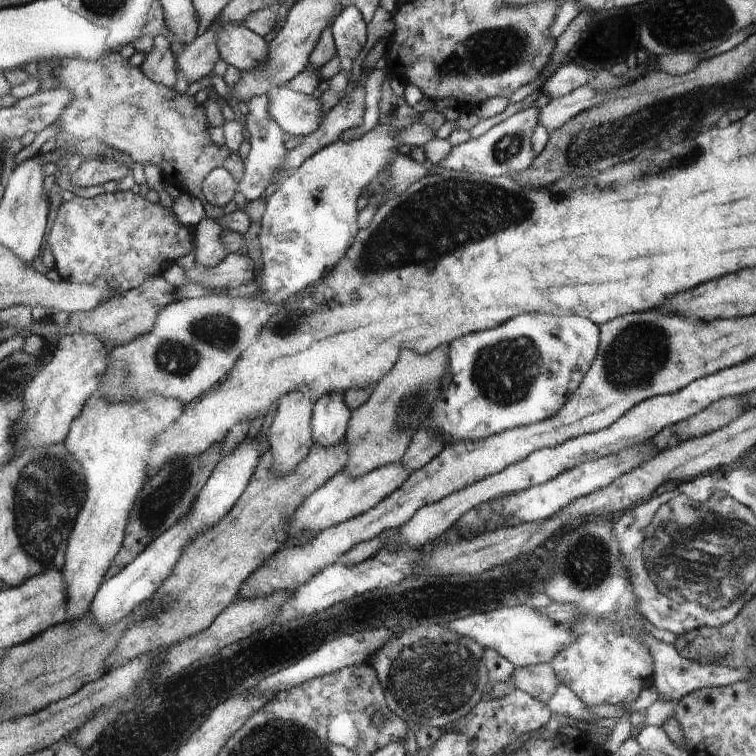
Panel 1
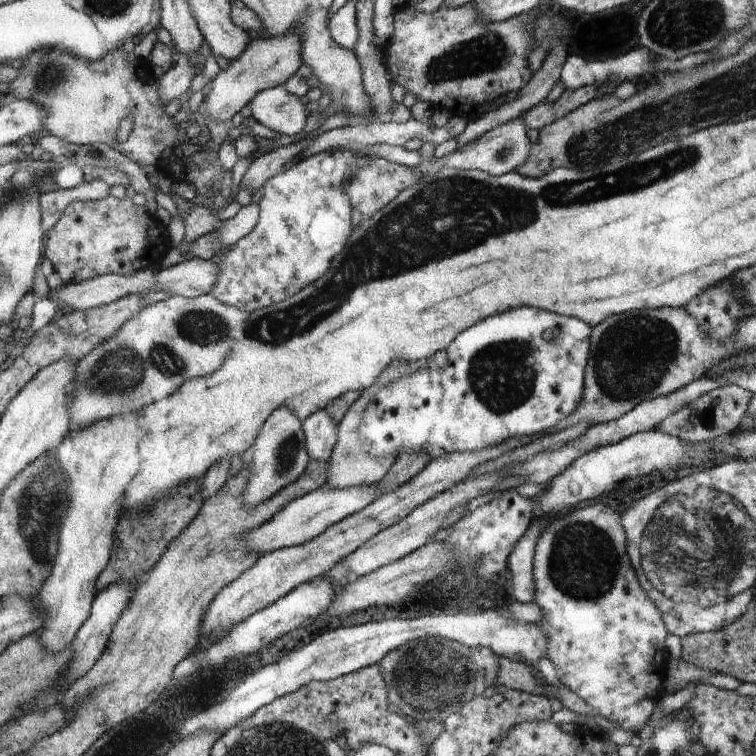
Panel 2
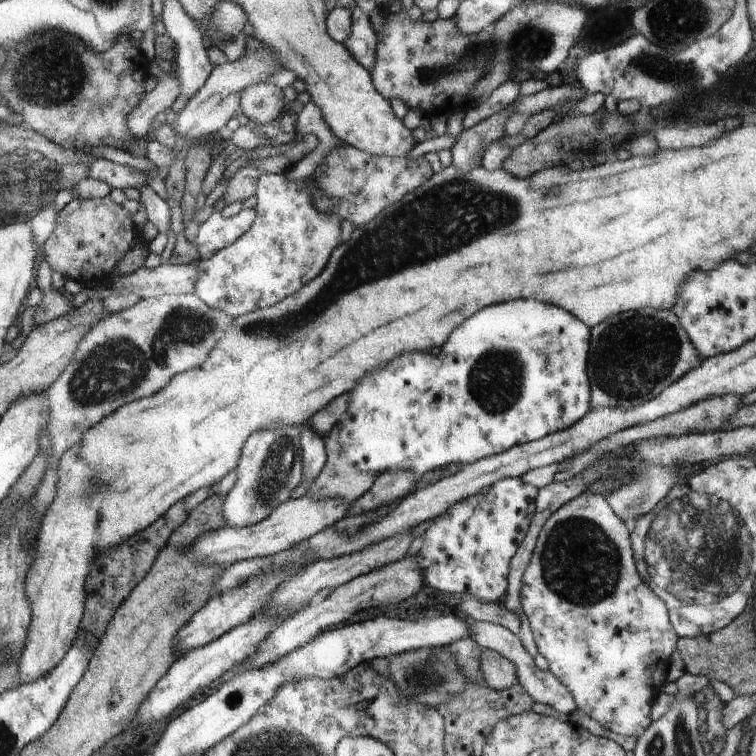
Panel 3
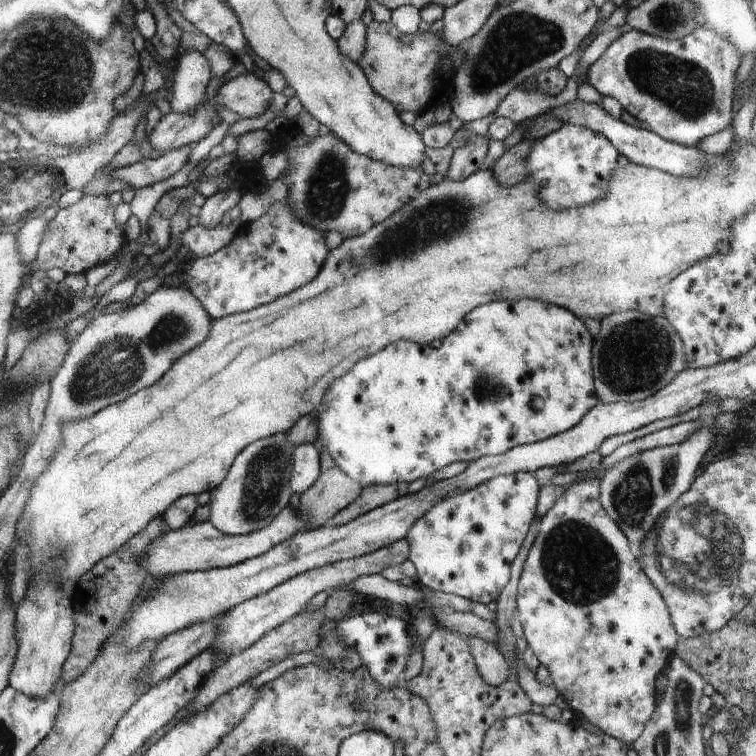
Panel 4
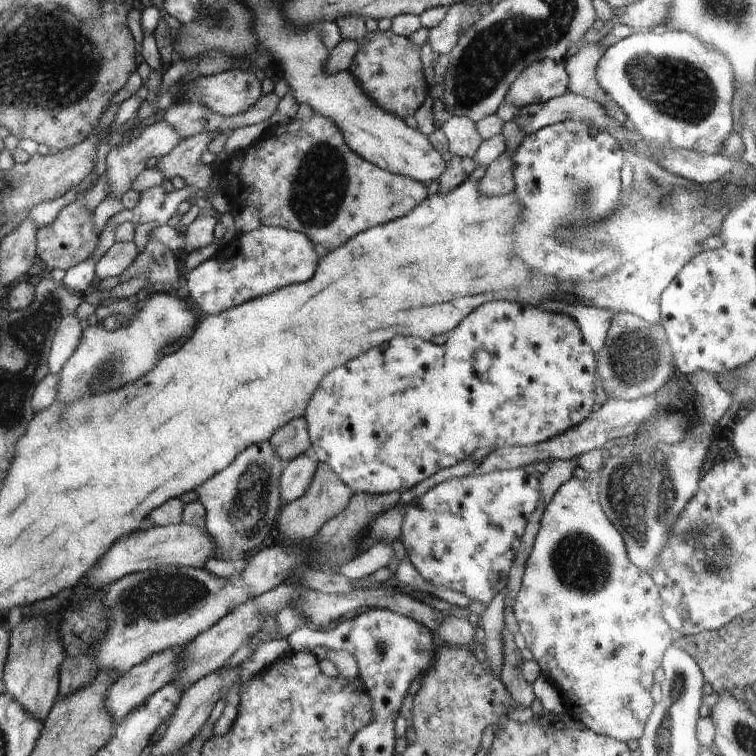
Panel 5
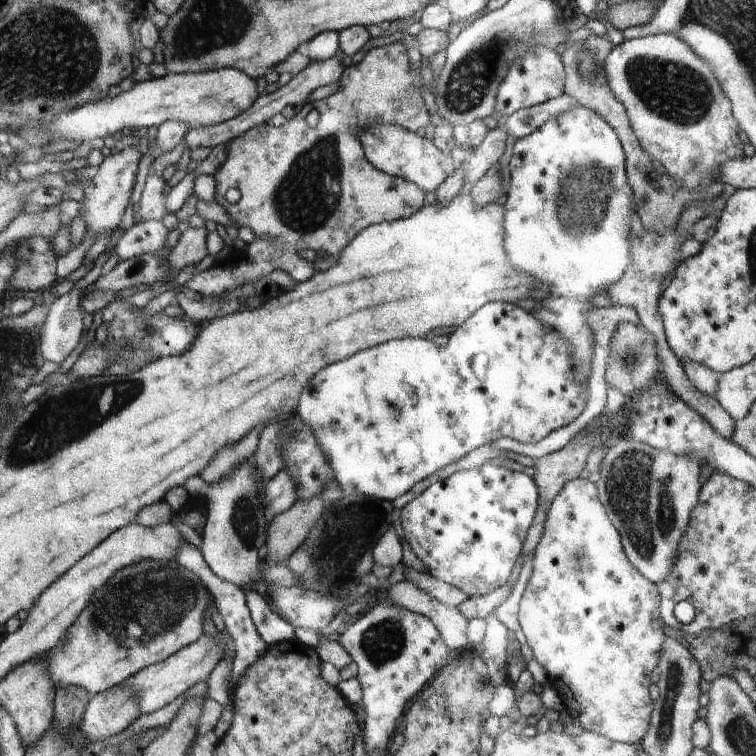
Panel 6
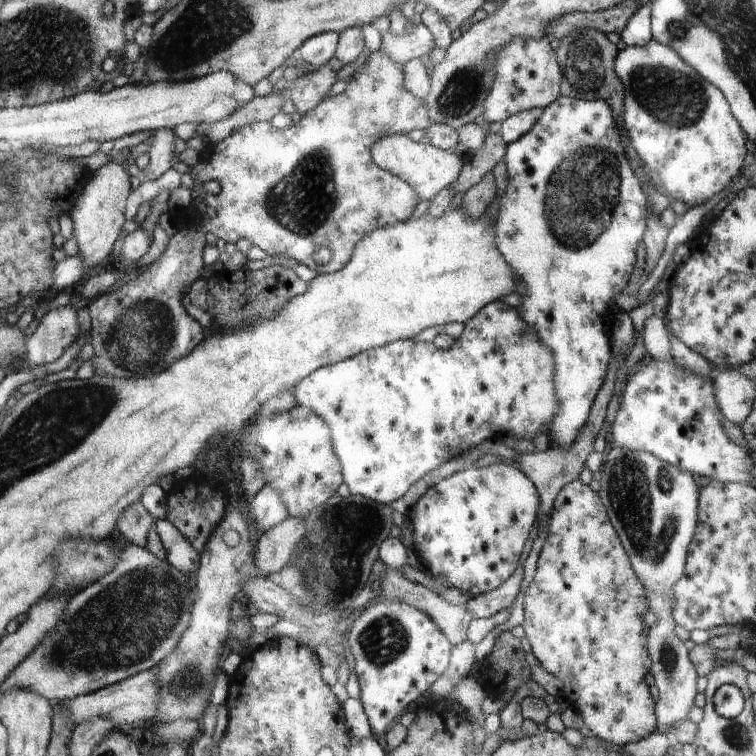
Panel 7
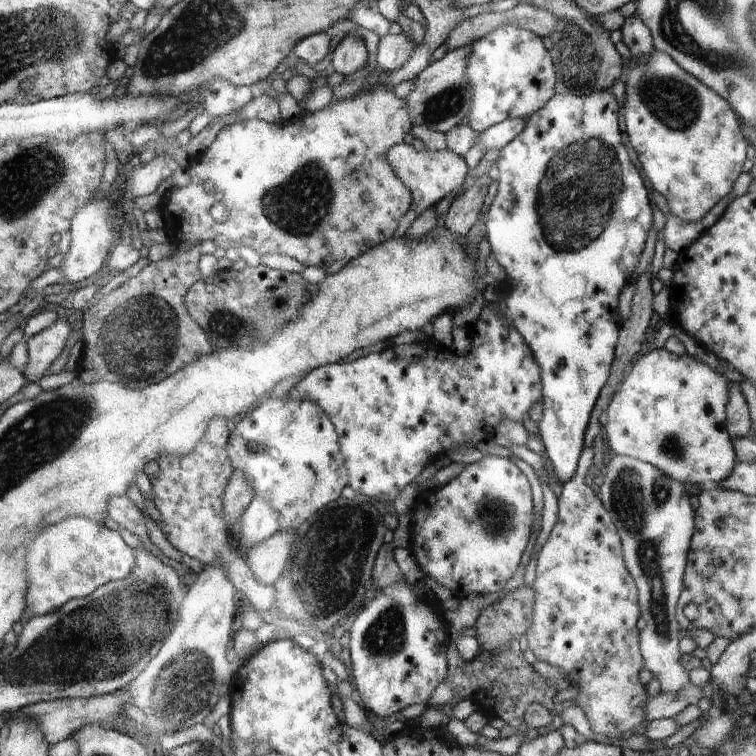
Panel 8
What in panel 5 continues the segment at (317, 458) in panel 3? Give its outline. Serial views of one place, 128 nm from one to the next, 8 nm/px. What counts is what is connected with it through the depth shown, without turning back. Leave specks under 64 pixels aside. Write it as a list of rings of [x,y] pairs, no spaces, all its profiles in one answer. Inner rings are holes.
[[[304,453],[289,461],[282,477],[282,494],[285,503],[297,500],[307,494],[318,462],[310,453]]]

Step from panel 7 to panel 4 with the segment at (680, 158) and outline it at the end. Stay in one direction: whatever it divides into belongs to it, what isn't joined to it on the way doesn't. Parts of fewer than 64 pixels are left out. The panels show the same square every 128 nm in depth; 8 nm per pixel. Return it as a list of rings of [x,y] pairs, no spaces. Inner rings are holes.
[[[696,28],[684,38],[671,40],[635,29],[626,29],[588,68],[587,82],[602,97],[615,98],[621,104],[622,110],[626,110],[634,117],[637,125],[648,129],[663,140],[685,147],[697,147],[702,138],[723,131],[728,120],[732,118],[732,98],[738,66],[740,52],[726,38],[714,34],[714,30]]]

